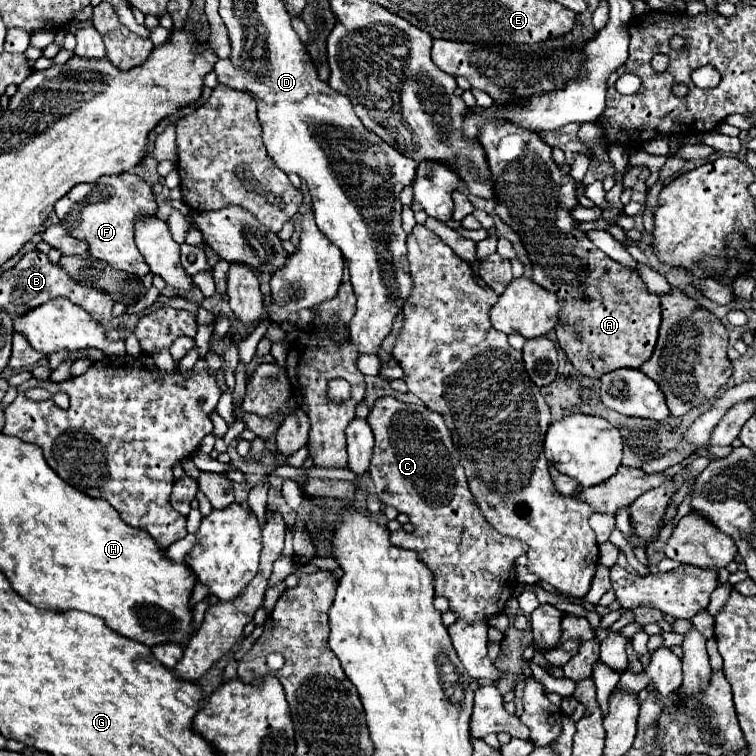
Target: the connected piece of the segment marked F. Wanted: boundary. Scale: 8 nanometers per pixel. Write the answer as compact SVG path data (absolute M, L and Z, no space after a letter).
M121 173L121 175L105 175L93 185L79 183L69 191L69 195L57 201L55 213L65 231L69 231L69 235L89 245L89 253L95 259L107 263L113 269L127 271L137 277L149 273L149 267L135 245L135 219L137 215L145 217L155 215L157 201L151 187L141 177Z

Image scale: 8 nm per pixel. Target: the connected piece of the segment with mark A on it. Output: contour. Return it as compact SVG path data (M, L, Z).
M505 121L505 125L481 125L481 145L487 153L495 181L497 215L515 231L519 229L519 237L533 263L533 281L555 293L559 299L561 311L555 331L557 343L567 359L581 375L595 379L621 367L639 369L639 365L653 355L657 343L657 331L661 325L659 299L647 291L637 273L607 257L587 239L585 233L575 227L575 219L569 209L577 205L577 197L575 179L569 175L569 165L559 167L551 157L551 147L537 133L529 133L529 129L521 129L519 125L509 125L509 121Z

